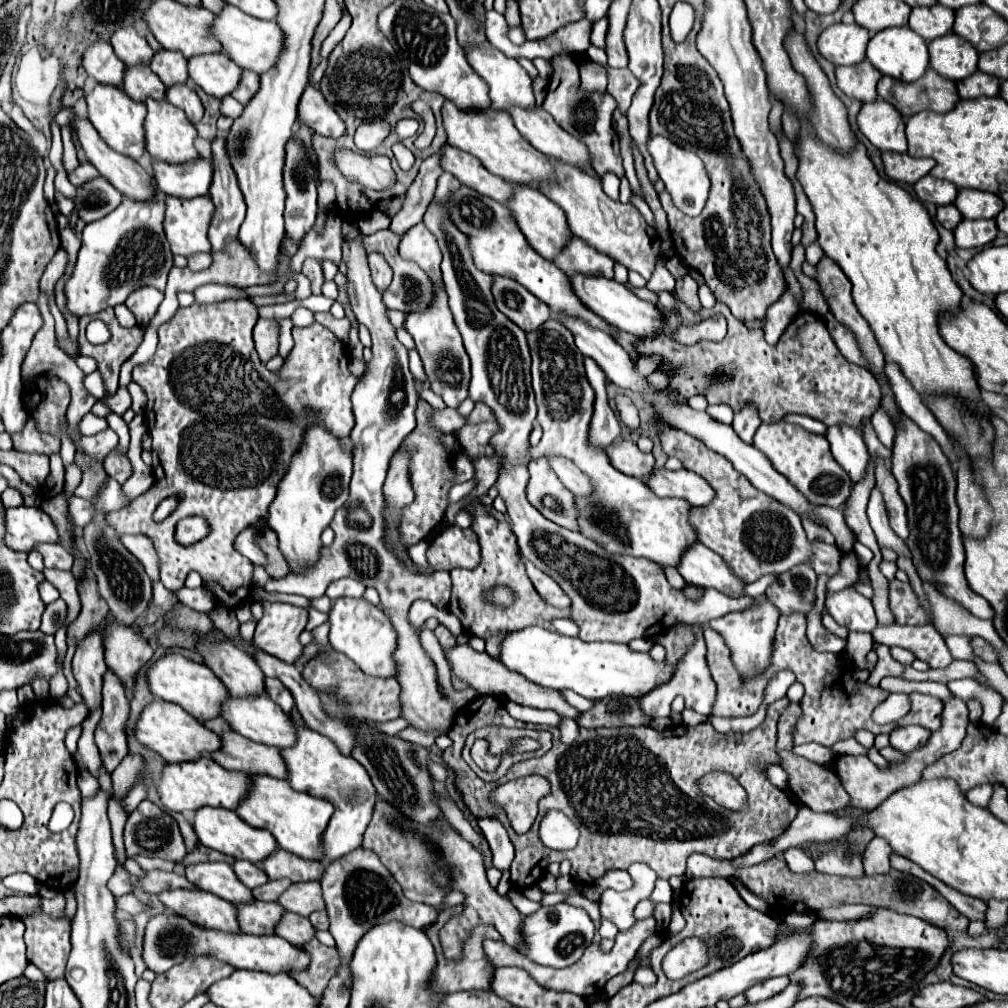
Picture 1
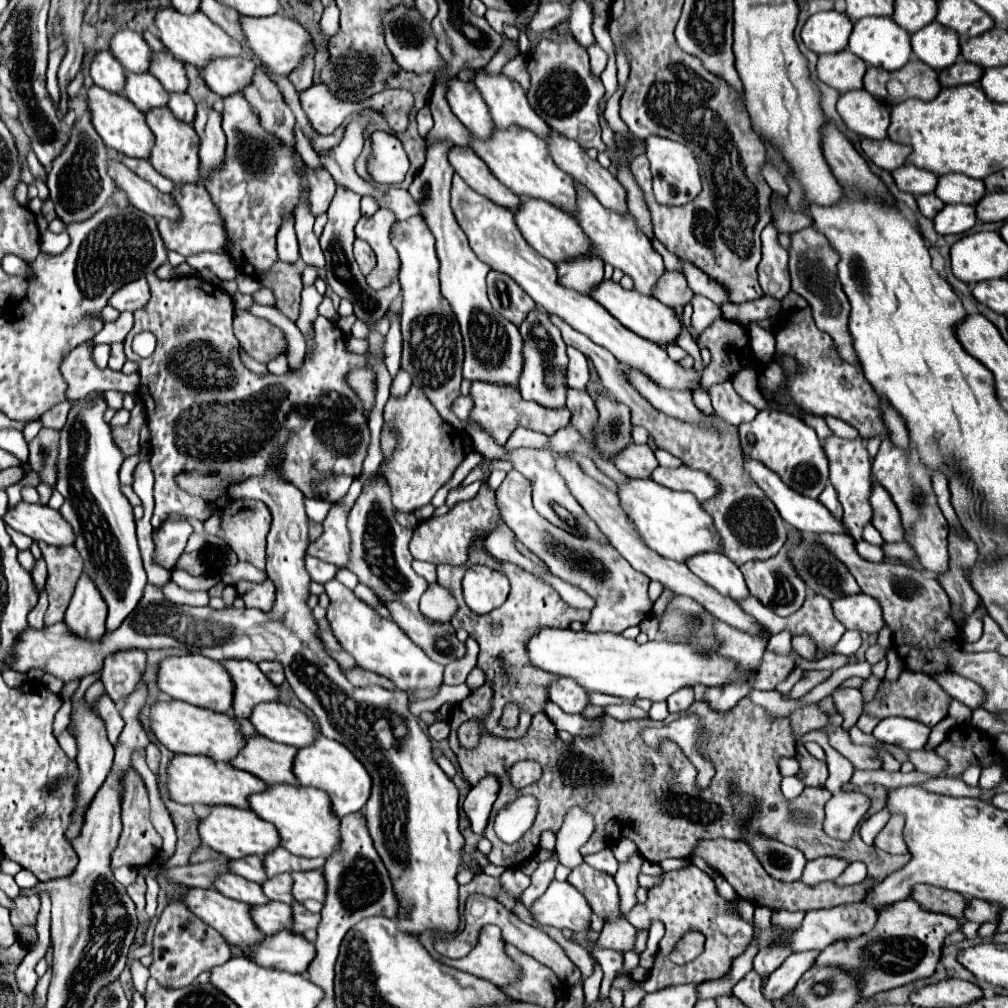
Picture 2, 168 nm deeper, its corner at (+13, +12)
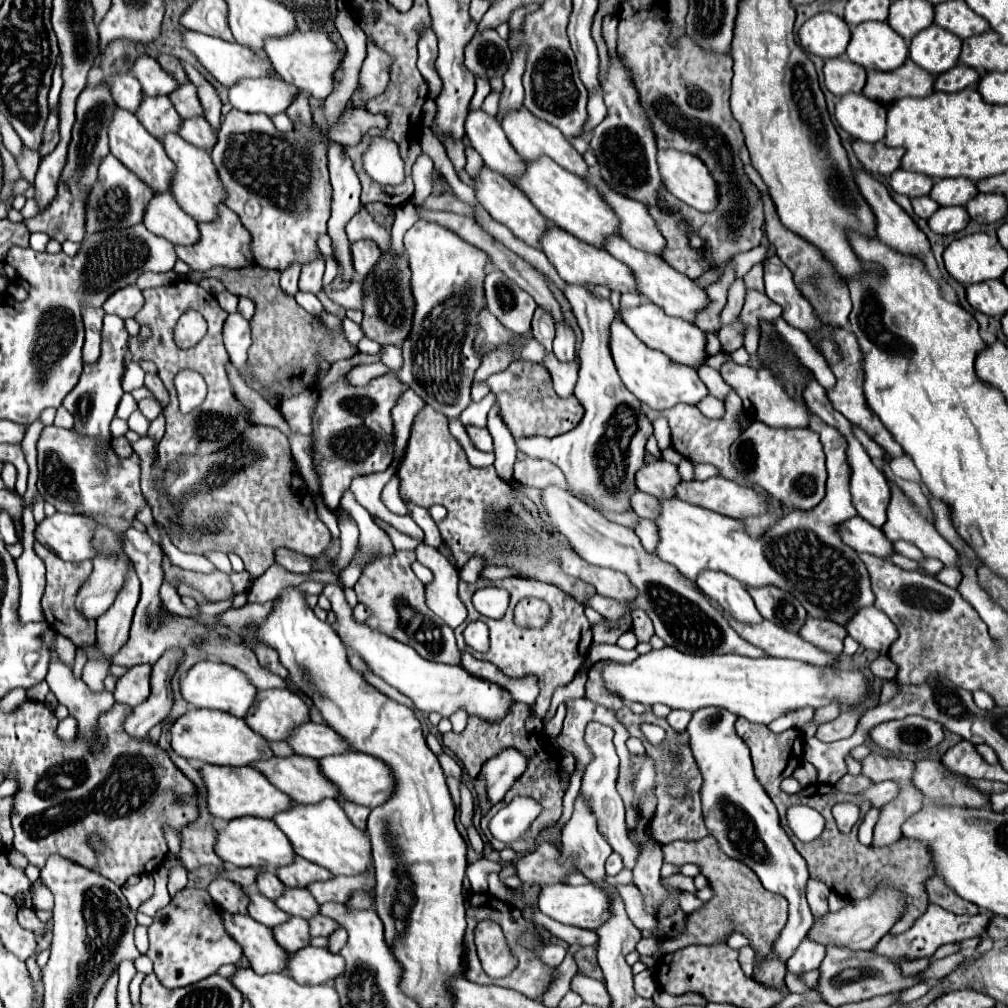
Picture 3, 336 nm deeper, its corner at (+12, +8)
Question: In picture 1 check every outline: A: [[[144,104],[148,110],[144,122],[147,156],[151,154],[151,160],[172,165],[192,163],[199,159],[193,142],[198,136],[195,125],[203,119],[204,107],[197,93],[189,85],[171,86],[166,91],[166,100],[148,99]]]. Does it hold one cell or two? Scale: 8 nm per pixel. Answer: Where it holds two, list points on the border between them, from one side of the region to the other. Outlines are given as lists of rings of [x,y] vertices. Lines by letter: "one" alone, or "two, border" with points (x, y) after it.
A: two, border (166, 100), (178, 107), (194, 125)

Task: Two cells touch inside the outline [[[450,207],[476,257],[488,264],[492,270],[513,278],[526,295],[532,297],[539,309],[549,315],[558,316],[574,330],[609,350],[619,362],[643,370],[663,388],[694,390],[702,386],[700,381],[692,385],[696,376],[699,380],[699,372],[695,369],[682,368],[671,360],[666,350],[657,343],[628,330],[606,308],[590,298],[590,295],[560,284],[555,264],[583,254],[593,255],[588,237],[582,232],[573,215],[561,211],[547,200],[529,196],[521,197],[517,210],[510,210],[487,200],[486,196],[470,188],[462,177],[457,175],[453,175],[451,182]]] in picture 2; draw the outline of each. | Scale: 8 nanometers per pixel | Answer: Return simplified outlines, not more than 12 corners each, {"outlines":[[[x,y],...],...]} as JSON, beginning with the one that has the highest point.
{"outlines":[[[453,175],[450,207],[476,257],[663,388],[699,372],[560,284],[513,210]],[[521,197],[514,219],[531,248],[555,264],[593,255],[573,215]]]}

